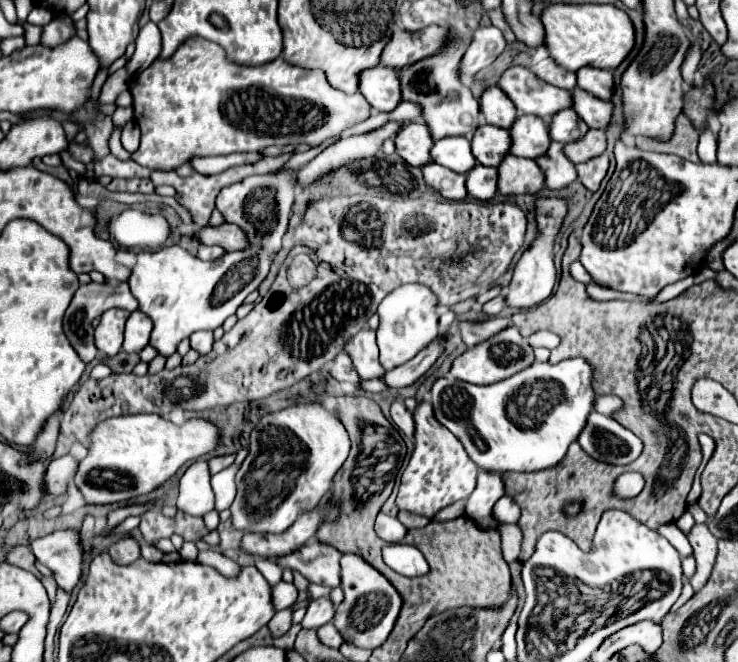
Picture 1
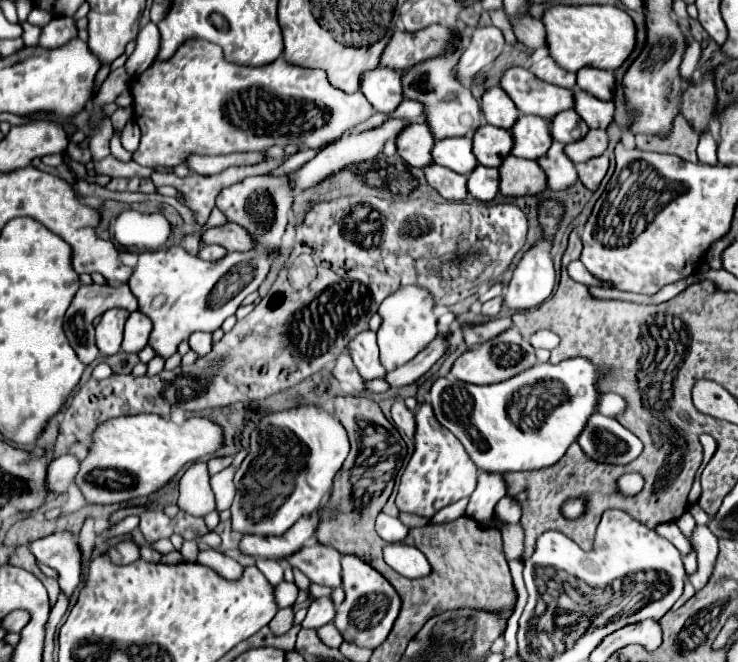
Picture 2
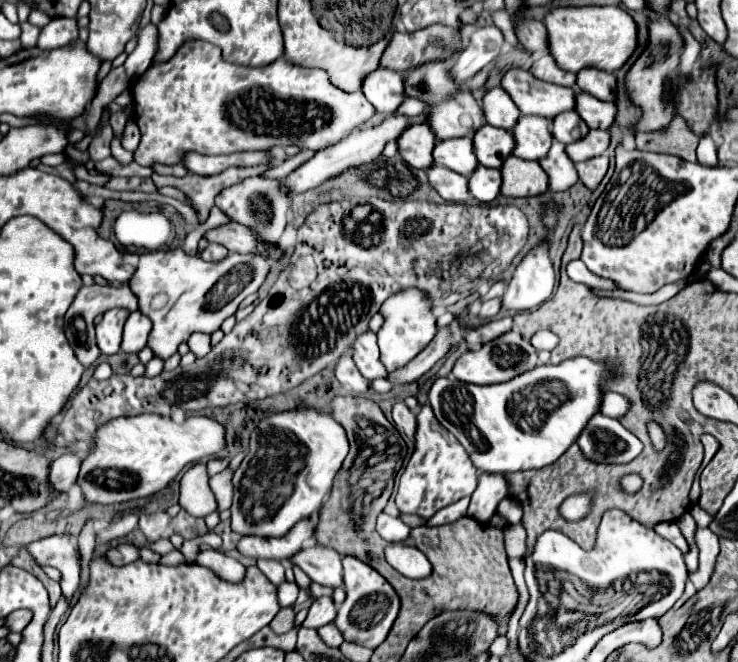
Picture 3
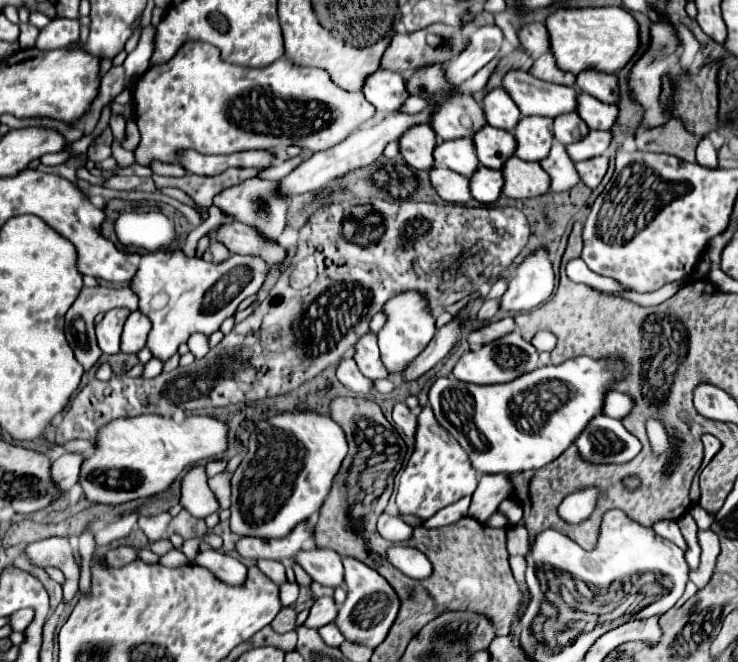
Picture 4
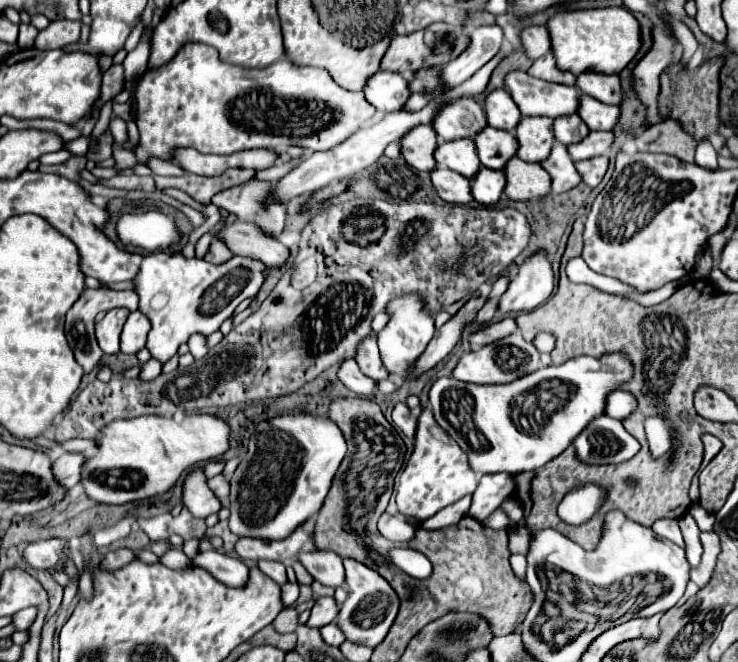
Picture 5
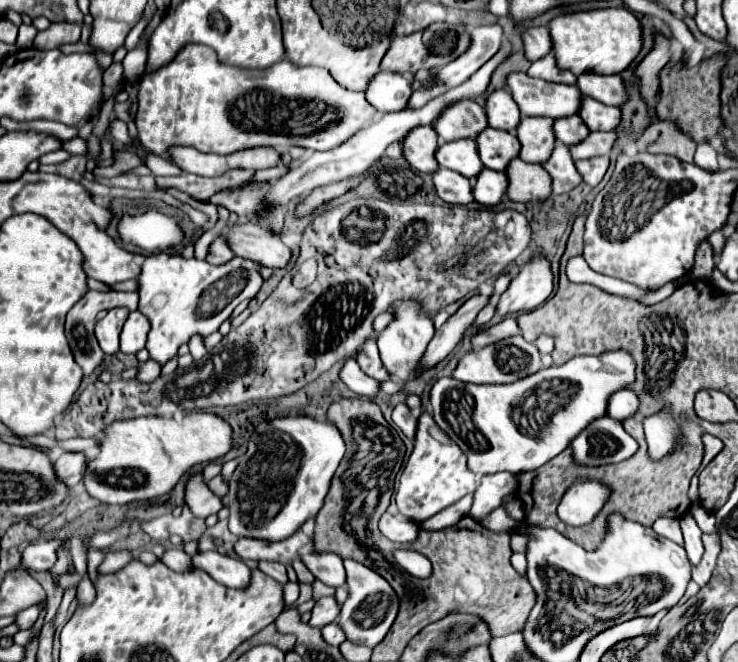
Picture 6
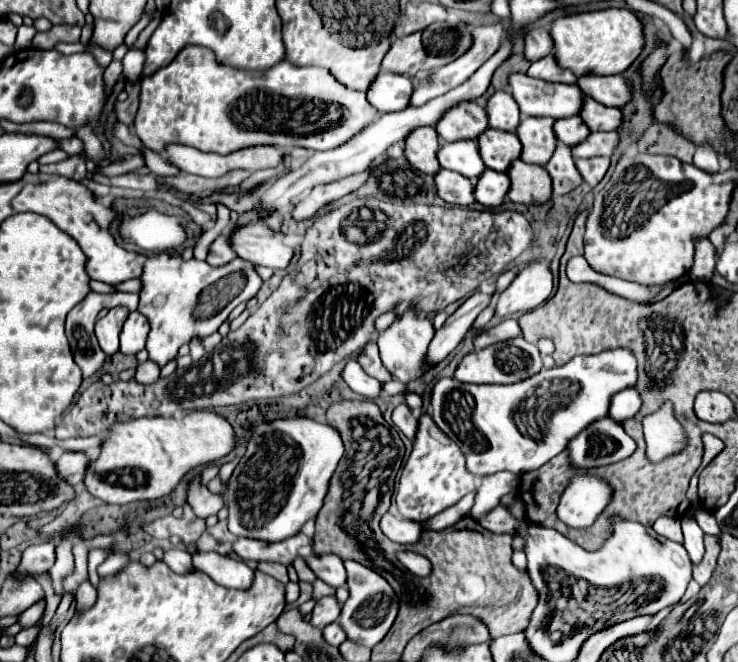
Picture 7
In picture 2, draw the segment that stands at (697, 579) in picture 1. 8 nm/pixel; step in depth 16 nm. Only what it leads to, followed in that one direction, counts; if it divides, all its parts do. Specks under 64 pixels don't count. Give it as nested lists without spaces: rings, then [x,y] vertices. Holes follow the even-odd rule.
[[[696,526],[692,540],[698,550],[698,570],[690,576],[690,582],[696,591],[699,591],[707,584],[714,570],[718,556],[718,538],[710,532],[707,526]]]

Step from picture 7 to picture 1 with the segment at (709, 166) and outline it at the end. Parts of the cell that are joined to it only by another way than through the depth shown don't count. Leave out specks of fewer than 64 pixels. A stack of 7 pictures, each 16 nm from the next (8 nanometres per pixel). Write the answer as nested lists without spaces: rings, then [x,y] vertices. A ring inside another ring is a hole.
[[[706,128],[700,132],[700,144],[698,144],[698,158],[700,162],[716,162],[716,138],[712,136],[712,132]]]

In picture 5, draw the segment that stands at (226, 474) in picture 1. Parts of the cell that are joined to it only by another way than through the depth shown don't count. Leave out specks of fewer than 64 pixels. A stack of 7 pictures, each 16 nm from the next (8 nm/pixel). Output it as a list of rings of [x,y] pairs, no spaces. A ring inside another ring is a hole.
[[[218,474],[212,480],[208,480],[208,486],[210,486],[212,492],[216,492],[216,496],[222,502],[222,506],[226,508],[228,506],[228,480],[222,474]]]

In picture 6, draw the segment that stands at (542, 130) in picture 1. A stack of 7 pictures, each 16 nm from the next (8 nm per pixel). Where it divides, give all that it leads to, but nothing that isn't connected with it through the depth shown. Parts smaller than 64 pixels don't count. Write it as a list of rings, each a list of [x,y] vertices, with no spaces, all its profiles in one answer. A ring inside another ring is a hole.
[[[524,118],[518,128],[516,136],[522,144],[520,158],[530,164],[544,164],[554,150],[556,136],[552,132],[552,118]]]

